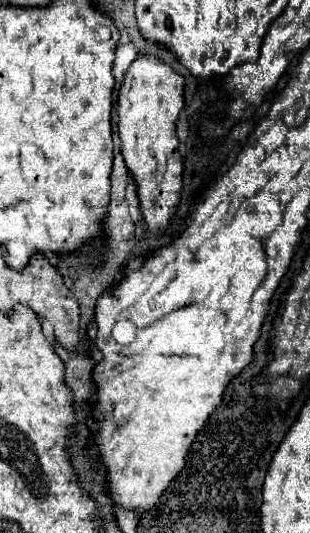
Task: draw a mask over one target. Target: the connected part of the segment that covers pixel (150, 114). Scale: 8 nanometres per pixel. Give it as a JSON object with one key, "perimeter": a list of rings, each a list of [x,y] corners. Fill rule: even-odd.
{"perimeter":[[[137,56],[119,90],[117,132],[121,140],[121,156],[133,184],[137,186],[139,208],[145,224],[153,234],[167,230],[181,200],[183,164],[177,150],[179,138],[175,132],[175,122],[183,110],[183,86],[183,76],[159,62],[155,56]]]}

